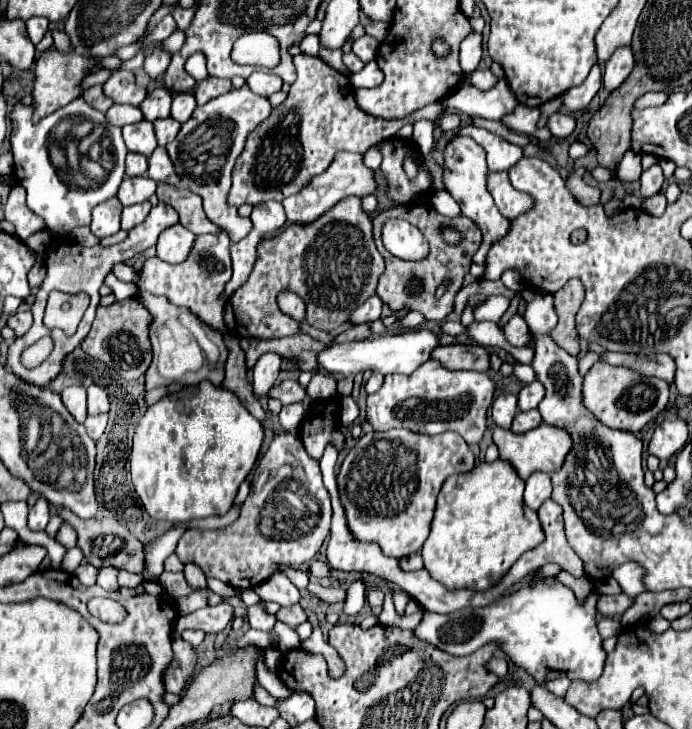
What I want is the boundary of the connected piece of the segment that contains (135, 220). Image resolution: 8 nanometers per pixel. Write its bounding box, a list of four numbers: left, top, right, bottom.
[122,202,150,230]

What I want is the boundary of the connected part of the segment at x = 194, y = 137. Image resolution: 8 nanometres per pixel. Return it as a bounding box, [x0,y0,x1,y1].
[166,84,272,242]

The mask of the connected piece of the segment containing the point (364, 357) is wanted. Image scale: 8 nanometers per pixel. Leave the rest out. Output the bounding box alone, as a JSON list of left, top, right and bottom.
[316,328,438,378]

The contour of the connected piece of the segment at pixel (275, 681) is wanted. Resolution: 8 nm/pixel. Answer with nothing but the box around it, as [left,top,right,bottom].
[258,648,292,700]

